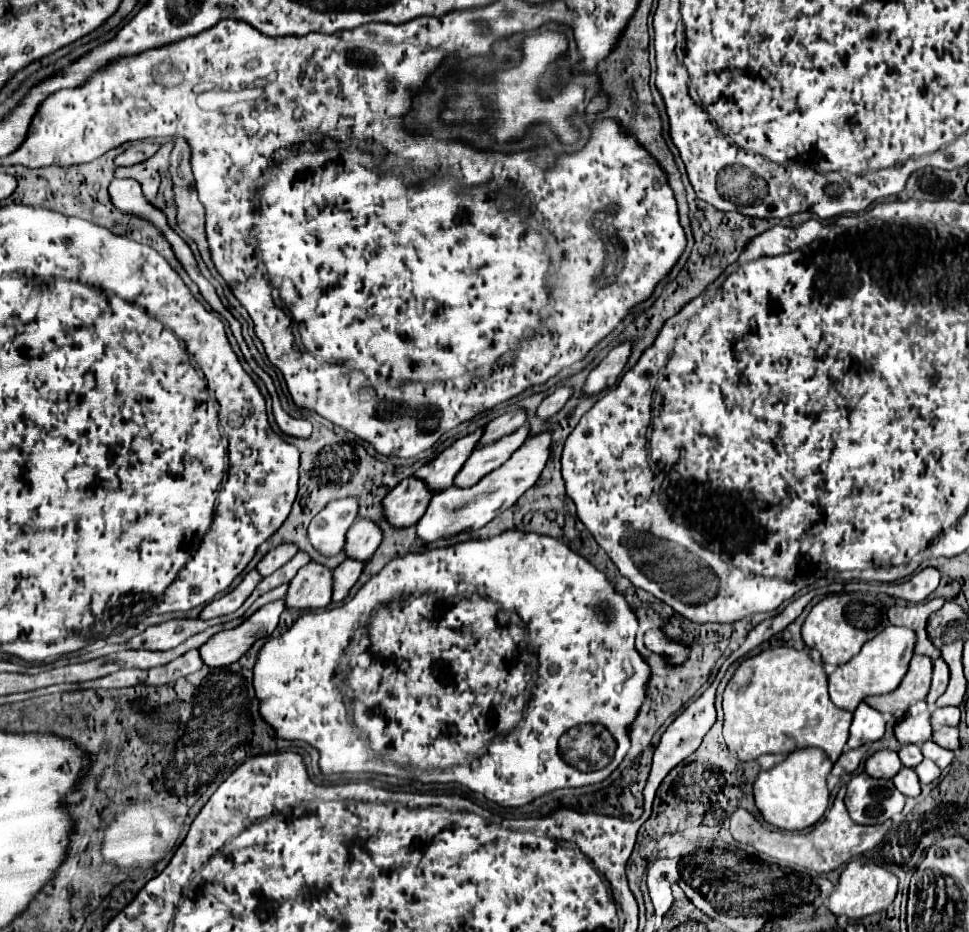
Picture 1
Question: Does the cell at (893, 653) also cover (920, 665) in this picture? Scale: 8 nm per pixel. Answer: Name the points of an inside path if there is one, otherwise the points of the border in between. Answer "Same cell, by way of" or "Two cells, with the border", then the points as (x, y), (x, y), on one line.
Two cells, with the border (864, 701), (865, 698), (888, 694), (896, 690), (903, 681), (905, 674), (907, 674), (911, 658), (914, 654)

